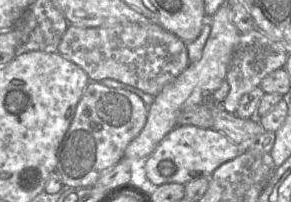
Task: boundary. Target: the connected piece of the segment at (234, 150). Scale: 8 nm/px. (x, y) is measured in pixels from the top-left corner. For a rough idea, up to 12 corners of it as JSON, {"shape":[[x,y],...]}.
{"shape":[[177,125],[145,160],[156,186],[210,177],[247,150]]}

